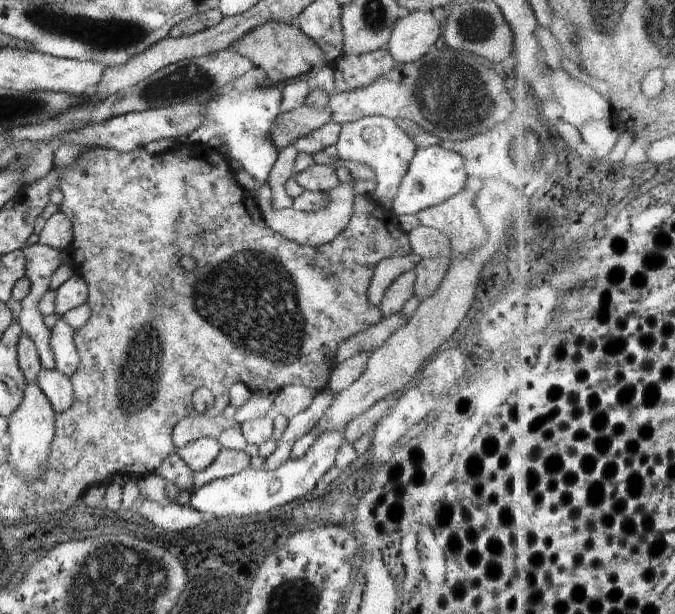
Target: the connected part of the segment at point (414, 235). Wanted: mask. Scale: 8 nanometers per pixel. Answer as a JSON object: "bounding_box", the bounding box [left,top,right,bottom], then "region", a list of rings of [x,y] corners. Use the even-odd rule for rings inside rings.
{"bounding_box":[407,225,450,259],"region":[[[420,225],[408,230],[407,237],[411,250],[421,259],[428,258],[449,258],[450,240],[438,230]]]}

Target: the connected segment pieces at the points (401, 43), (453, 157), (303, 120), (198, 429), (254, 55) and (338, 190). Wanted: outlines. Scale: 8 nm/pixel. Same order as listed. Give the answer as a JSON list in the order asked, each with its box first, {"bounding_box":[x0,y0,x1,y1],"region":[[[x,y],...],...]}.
[{"bounding_box":[386,12,441,64],"region":[[[409,12],[392,28],[386,49],[396,64],[412,64],[426,56],[433,46],[441,45],[440,27],[429,12]]]},{"bounding_box":[391,145,467,217],"region":[[[432,145],[417,148],[406,176],[400,182],[398,192],[395,192],[391,210],[399,217],[402,215],[416,215],[420,210],[442,204],[452,198],[464,188],[467,176],[464,172],[464,158],[452,150]]]},{"bounding_box":[268,104,330,152],"region":[[[304,104],[300,108],[278,114],[268,136],[274,148],[280,152],[294,144],[294,140],[304,138],[309,132],[318,130],[328,122],[330,122],[330,107],[310,108]]]},{"bounding_box":[172,413,246,451],"region":[[[206,413],[187,416],[178,421],[172,430],[172,442],[176,448],[202,437],[212,437],[222,449],[244,451],[246,439],[241,430],[241,423],[224,415],[209,417]]]},{"bounding_box":[233,22,326,82],"region":[[[266,22],[252,32],[248,32],[242,40],[236,40],[233,50],[242,58],[250,60],[253,66],[262,68],[268,80],[280,82],[300,76],[307,72],[313,72],[326,65],[326,56],[320,47],[300,30],[296,24],[287,22]]]},{"bounding_box":[262,180,355,246],"region":[[[354,180],[353,182],[346,182],[346,184],[338,184],[334,190],[330,190],[327,194],[328,204],[326,204],[326,208],[320,208],[316,212],[304,212],[296,210],[294,207],[272,209],[262,213],[263,219],[274,232],[282,234],[290,242],[296,242],[300,246],[322,246],[334,240],[348,226],[352,214],[355,213]]]}]

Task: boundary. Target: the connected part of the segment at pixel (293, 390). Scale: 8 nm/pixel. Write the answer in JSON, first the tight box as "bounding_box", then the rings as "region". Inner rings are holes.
{"bounding_box":[273,385,315,420],"region":[[[288,385],[281,388],[274,400],[273,413],[282,414],[288,420],[298,416],[300,412],[304,412],[315,397],[314,390],[300,385]]]}

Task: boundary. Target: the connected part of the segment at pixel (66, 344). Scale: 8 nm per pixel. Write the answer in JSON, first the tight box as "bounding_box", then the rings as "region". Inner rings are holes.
{"bounding_box":[50,316,79,378],"region":[[[57,316],[51,329],[50,350],[54,354],[56,369],[70,378],[78,370],[79,354],[74,344],[74,329],[70,328],[62,316]]]}

